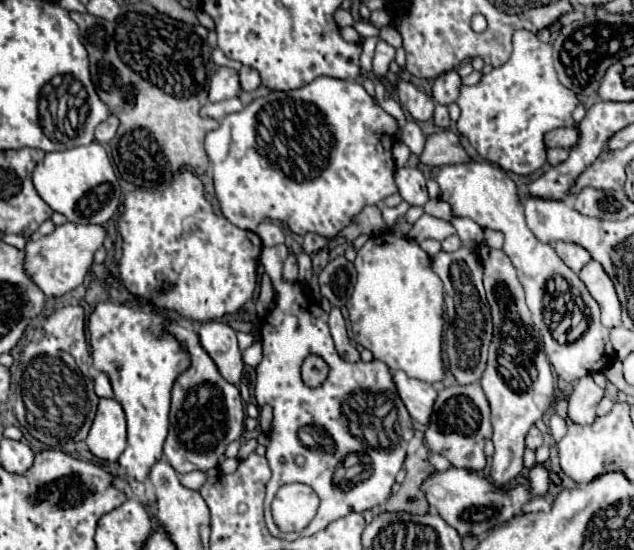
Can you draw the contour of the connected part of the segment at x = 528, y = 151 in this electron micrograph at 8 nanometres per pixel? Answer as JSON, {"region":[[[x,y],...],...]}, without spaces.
{"region":[[[517,29],[509,61],[483,75],[477,85],[461,85],[457,105],[461,109],[457,129],[483,159],[497,163],[503,171],[529,175],[545,165],[545,135],[575,123],[571,113],[579,105],[579,99],[559,83],[553,69],[551,45],[541,43],[531,31]]]}

